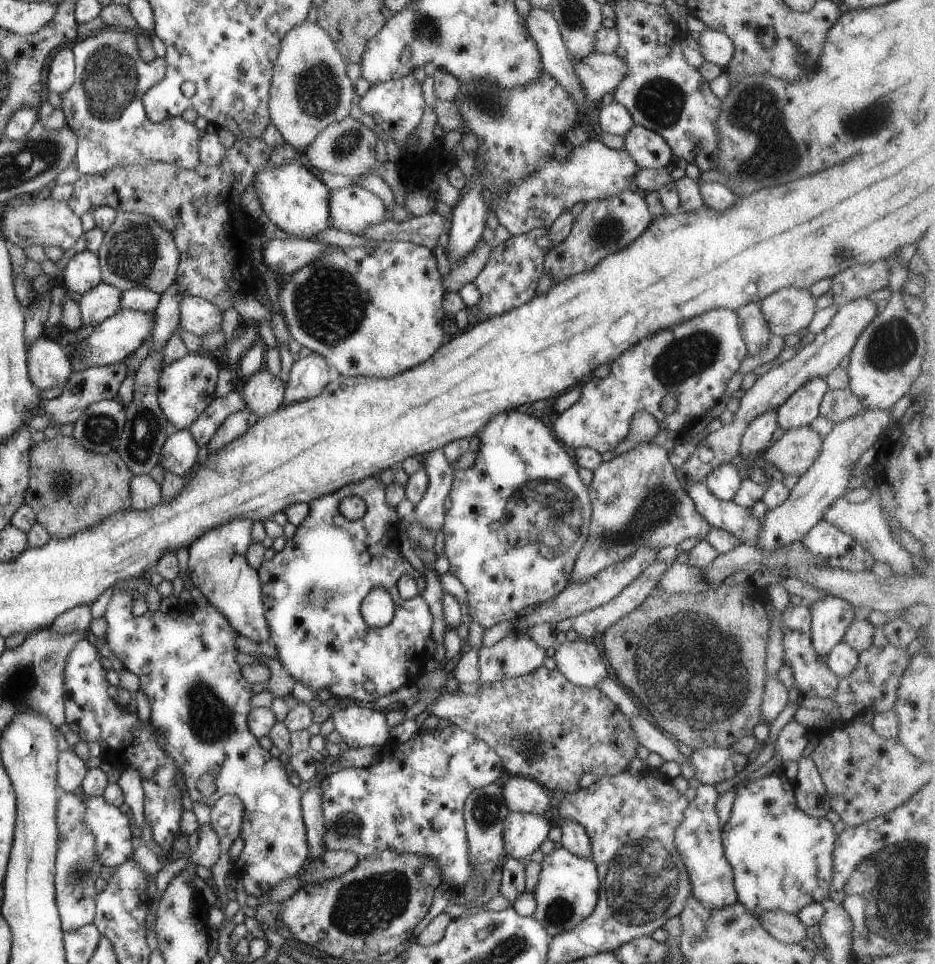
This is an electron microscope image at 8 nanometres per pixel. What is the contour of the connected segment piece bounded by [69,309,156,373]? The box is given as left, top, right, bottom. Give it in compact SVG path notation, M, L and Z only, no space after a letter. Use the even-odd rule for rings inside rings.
M120 309L104 322L98 323L90 336L82 341L74 356L69 358L72 373L125 361L144 342L151 340L154 318L154 311Z

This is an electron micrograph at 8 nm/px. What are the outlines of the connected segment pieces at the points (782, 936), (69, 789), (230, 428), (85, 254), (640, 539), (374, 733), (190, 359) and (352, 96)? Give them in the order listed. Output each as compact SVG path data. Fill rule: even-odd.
M768 910L757 916L762 928L776 940L783 943L798 944L806 939L806 925L797 914L788 914L782 910Z
M72 745L68 750L58 754L57 768L57 786L64 793L74 793L74 790L81 786L86 771L89 769L86 767L85 760L76 756Z
M234 412L234 414L230 414L209 440L207 444L209 454L218 452L226 444L230 444L236 438L240 438L242 434L246 434L258 422L258 419L259 417L252 414L252 412Z
M84 250L71 256L64 273L63 286L67 291L83 295L100 283L101 270L97 250Z
M638 444L634 450L622 456L602 461L602 464L593 470L593 479L587 489L592 504L589 535L576 558L570 582L586 582L594 578L600 570L630 558L642 546L659 551L670 545L678 545L686 538L704 538L708 532L712 532L713 526L696 510L686 486L676 474L676 467L670 464L668 451L655 444Z
M334 700L330 705L333 711L329 717L350 749L384 747L389 742L385 712L354 704L335 704Z
M186 354L163 367L159 378L157 399L166 418L177 430L190 429L194 420L206 410L209 404L217 397L216 385L220 370L210 357L200 354Z
M304 19L302 24L294 26L282 40L280 54L273 68L272 84L269 98L269 114L271 123L278 128L285 142L295 149L305 150L327 126L344 120L357 100L355 81L347 75L347 64L342 60L334 40L315 22Z

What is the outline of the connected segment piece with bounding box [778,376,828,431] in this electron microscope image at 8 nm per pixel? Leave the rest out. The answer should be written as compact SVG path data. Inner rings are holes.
M816 376L798 387L778 410L778 427L788 429L810 425L819 415L819 406L828 389L826 378Z

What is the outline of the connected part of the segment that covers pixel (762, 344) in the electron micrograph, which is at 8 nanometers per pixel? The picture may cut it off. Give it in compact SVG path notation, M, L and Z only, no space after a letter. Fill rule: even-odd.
M748 302L746 306L736 308L736 314L738 314L740 336L746 342L749 356L758 356L765 352L768 348L771 330L764 318L761 304Z

